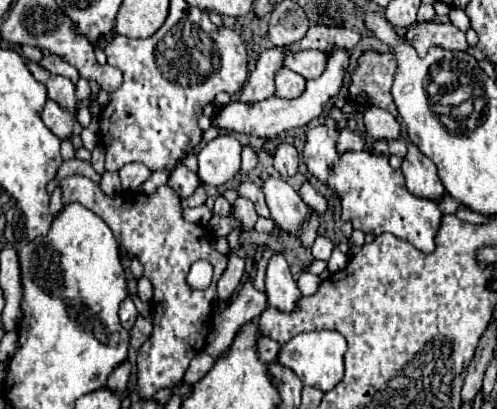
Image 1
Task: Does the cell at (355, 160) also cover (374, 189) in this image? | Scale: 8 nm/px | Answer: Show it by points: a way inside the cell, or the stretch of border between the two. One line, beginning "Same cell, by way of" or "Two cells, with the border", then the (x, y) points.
Same cell, by way of (364, 174)

